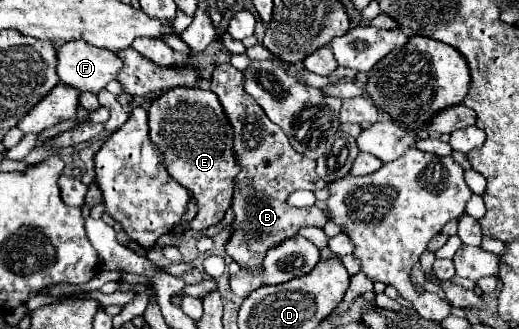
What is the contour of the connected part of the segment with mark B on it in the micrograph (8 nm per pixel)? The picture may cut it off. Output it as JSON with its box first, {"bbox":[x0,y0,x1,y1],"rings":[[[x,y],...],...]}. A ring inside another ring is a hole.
{"bbox":[209,63,327,269],"rings":[[[221,63],[215,67],[211,75],[209,89],[219,95],[219,103],[227,113],[227,119],[233,127],[233,149],[235,159],[239,161],[241,173],[235,177],[235,195],[231,201],[231,209],[235,219],[231,223],[231,237],[225,245],[225,253],[239,263],[241,269],[259,269],[263,265],[263,257],[271,245],[279,245],[279,241],[287,241],[287,237],[295,237],[301,227],[319,227],[327,223],[323,211],[311,207],[291,207],[287,205],[287,197],[297,189],[325,187],[315,173],[315,161],[297,153],[287,135],[269,121],[265,111],[255,103],[251,95],[243,89],[243,73],[237,71],[229,63]]]}

